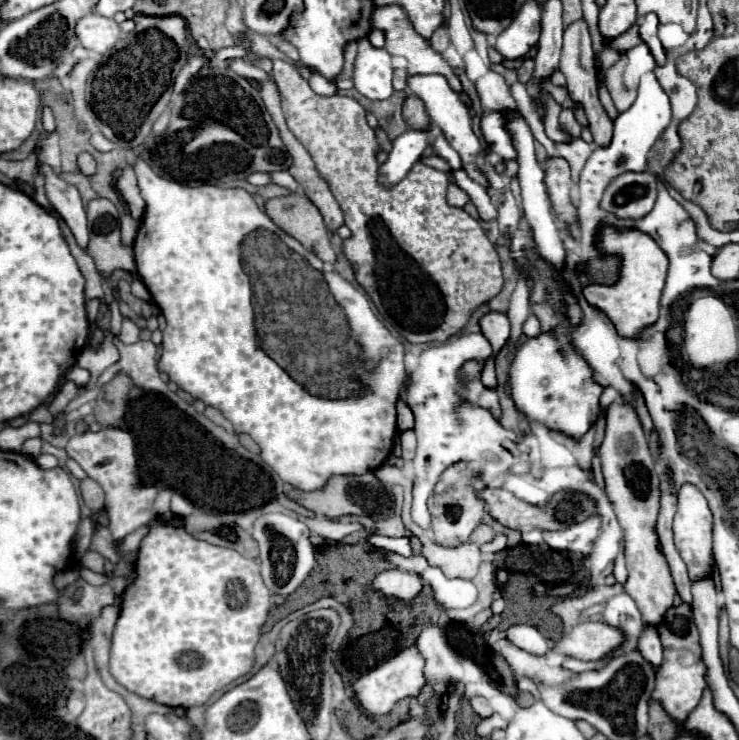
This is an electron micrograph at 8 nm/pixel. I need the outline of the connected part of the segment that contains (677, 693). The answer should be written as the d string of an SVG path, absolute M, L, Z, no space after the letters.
M685 603L679 607L671 607L665 613L663 623L659 625L659 637L663 643L663 663L657 669L657 685L653 691L653 698L650 697L648 703L652 704L655 702L654 699L657 699L675 721L685 721L687 715L697 707L701 693L707 687L705 663L701 661L699 633L693 623L691 607Z

